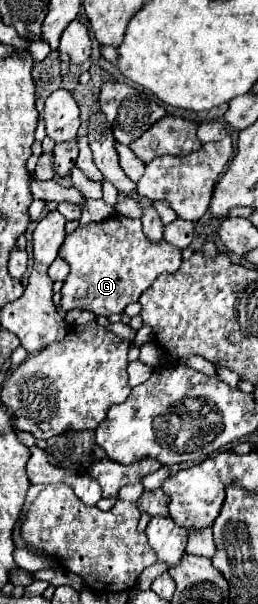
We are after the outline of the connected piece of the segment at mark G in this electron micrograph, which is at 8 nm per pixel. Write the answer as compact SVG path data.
M113 214L103 222L79 226L73 234L65 236L59 256L71 266L71 272L61 288L61 308L81 308L101 316L121 314L127 304L139 300L139 296L155 282L159 274L171 274L181 266L179 248L167 242L153 246L147 242L139 220L119 214Z

